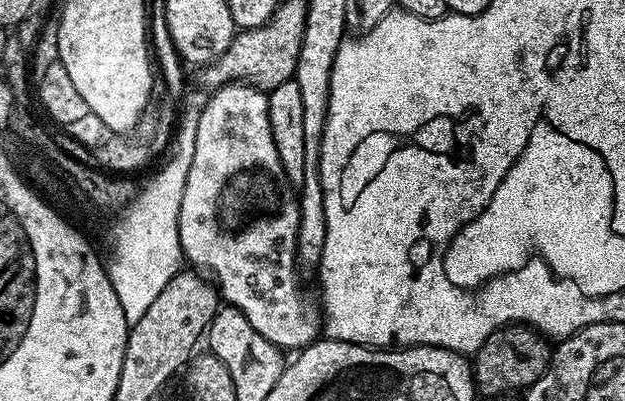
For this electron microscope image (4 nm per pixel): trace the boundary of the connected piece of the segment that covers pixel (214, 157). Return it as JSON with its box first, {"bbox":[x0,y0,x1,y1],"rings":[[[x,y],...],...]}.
{"bbox":[179,83,323,351],"rings":[[[244,83],[222,85],[208,96],[209,102],[200,106],[197,114],[195,155],[191,159],[191,171],[187,171],[183,203],[179,207],[181,252],[194,270],[211,278],[226,306],[247,315],[247,323],[263,339],[282,351],[300,351],[318,340],[323,329],[323,310],[297,282],[298,194],[283,171],[283,163],[279,163],[275,139],[271,139],[268,96],[254,85]]]}

